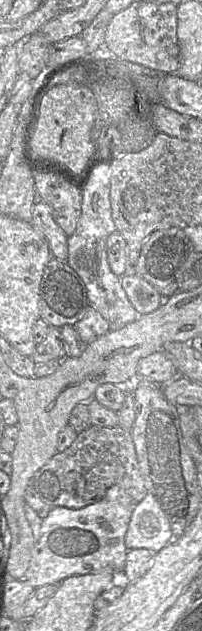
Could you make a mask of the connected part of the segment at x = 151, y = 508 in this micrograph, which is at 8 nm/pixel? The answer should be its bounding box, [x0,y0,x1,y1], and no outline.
[124,493,174,554]

